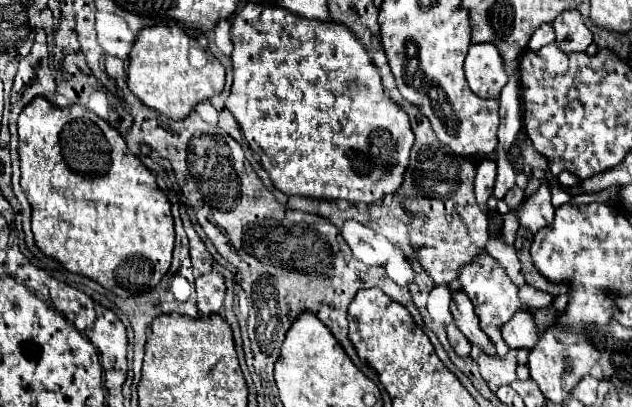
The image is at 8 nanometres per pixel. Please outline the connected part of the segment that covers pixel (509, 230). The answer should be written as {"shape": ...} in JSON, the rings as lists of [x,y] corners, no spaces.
{"shape":[[[513,211],[508,212],[505,216],[503,216],[503,237],[505,239],[505,242],[509,245],[513,245],[516,236],[517,231],[519,229],[519,223],[516,215],[514,215]]]}

